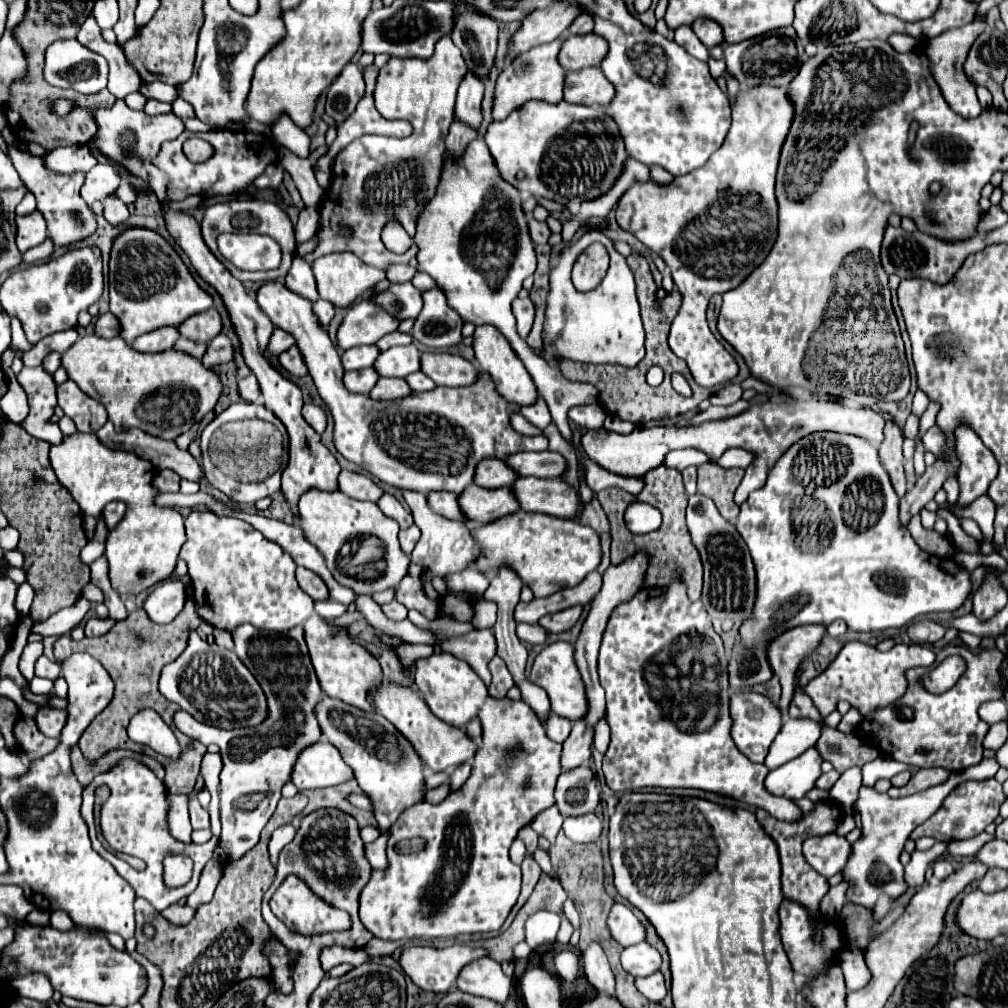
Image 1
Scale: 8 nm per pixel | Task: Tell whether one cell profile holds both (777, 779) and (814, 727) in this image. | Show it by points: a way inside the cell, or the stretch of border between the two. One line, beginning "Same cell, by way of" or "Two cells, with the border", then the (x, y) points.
Two cells, with the border (770, 770), (778, 769), (781, 765), (802, 755), (807, 749), (816, 746)

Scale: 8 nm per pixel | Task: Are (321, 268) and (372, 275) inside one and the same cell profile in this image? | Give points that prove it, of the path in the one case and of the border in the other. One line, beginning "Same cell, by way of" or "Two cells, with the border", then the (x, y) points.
Same cell, by way of (363, 281)

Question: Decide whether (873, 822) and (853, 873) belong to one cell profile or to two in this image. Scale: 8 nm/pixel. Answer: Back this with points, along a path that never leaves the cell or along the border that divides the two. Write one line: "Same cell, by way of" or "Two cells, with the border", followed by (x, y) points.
Same cell, by way of (868, 851)

